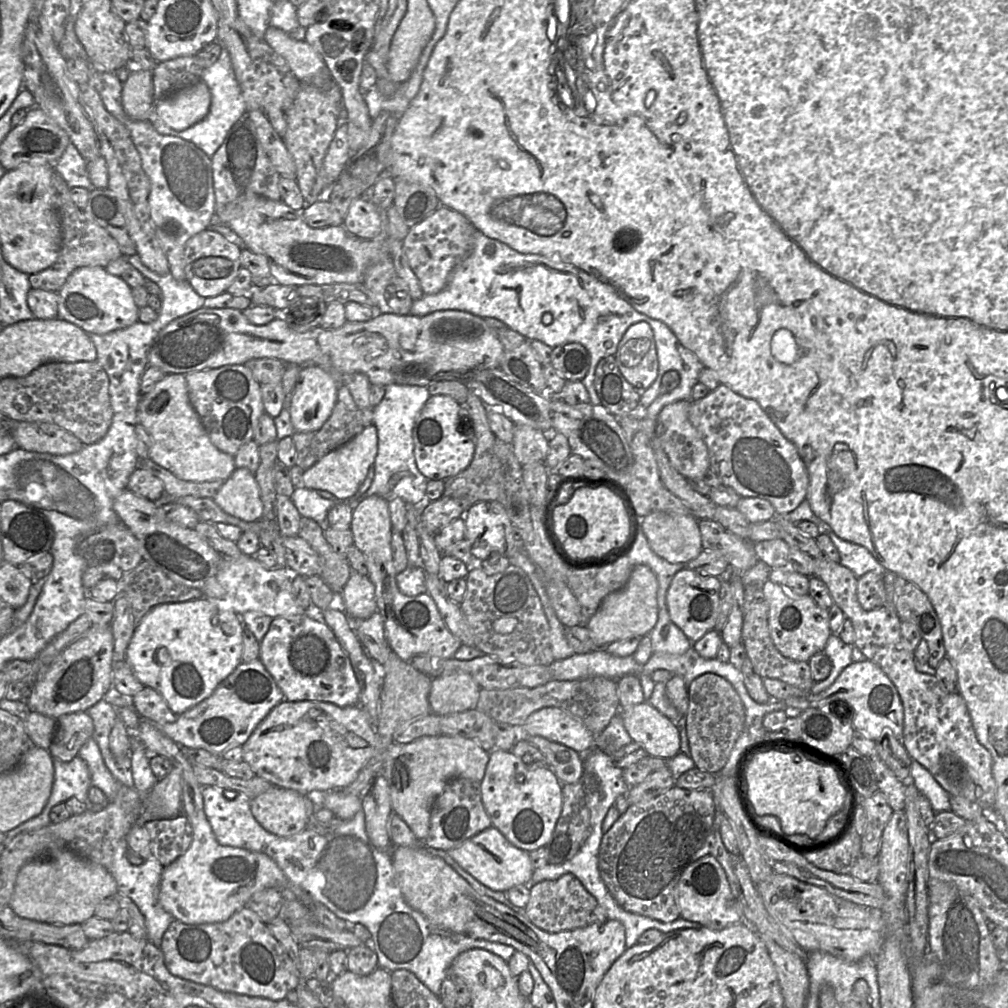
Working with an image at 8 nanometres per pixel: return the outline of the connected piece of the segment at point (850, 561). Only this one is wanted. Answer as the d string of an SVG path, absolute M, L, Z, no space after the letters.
M832 530L827 534L840 555L840 564L850 569L857 578L868 572L885 575L884 567L864 547L839 538Z

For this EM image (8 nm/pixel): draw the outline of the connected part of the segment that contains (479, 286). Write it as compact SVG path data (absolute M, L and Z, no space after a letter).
M474 230L469 252L454 267L446 286L438 293L423 294L420 299L413 300L410 314L425 316L439 310L460 310L484 319L489 317L496 318L505 323L510 329L523 335L527 340L539 340L551 348L567 343L579 343L583 345L589 352L590 365L586 376L581 382L589 394L589 403L592 405L601 404L594 385L598 362L607 356L615 355L624 333L635 323L646 322L651 327L658 358L657 377L652 385L640 395L640 408L643 410L660 395L662 377L669 370L675 370L680 377L678 386L670 396L674 397L674 403L682 400L692 400L692 388L699 382L699 373L704 367L698 357L681 344L666 324L636 311L610 285L601 282L593 275L558 258L520 253L496 239L485 236L479 230Z

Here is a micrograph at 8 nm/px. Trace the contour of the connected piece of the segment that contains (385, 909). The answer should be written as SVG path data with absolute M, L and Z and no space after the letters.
M204 786L202 787L202 796L204 813L219 844L268 855L276 862L286 877L305 890L313 900L325 905L349 925L357 923L364 925L371 934L370 946L377 955L378 967L390 973L395 970L408 970L432 993L439 996L442 982L449 974L449 967L459 954L478 948L487 950L508 962L516 951L510 945L472 938L437 927L421 913L411 908L404 900L396 883L392 852L377 849L367 835L363 808L349 820L343 820L342 825L326 835L319 835L310 829L304 829L293 836L282 837L268 832L258 823L251 813L251 799L244 793Z

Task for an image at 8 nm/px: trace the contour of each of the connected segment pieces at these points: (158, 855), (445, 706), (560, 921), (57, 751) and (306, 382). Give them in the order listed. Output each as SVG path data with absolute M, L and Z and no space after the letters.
M183 813L173 818L148 821L144 827L150 837L152 856L163 867L182 856L193 839L193 828Z
M464 671L442 673L431 681L429 693L431 711L443 716L474 709L480 689L469 673Z
M571 873L564 874L557 880L545 880L532 885L523 912L532 924L549 933L580 929L608 920L596 898Z
M87 712L65 714L57 719L55 735L48 752L53 759L70 762L93 736L93 731L94 724Z
M317 365L300 366L291 404L290 419L295 432L319 430L338 402L339 385Z

